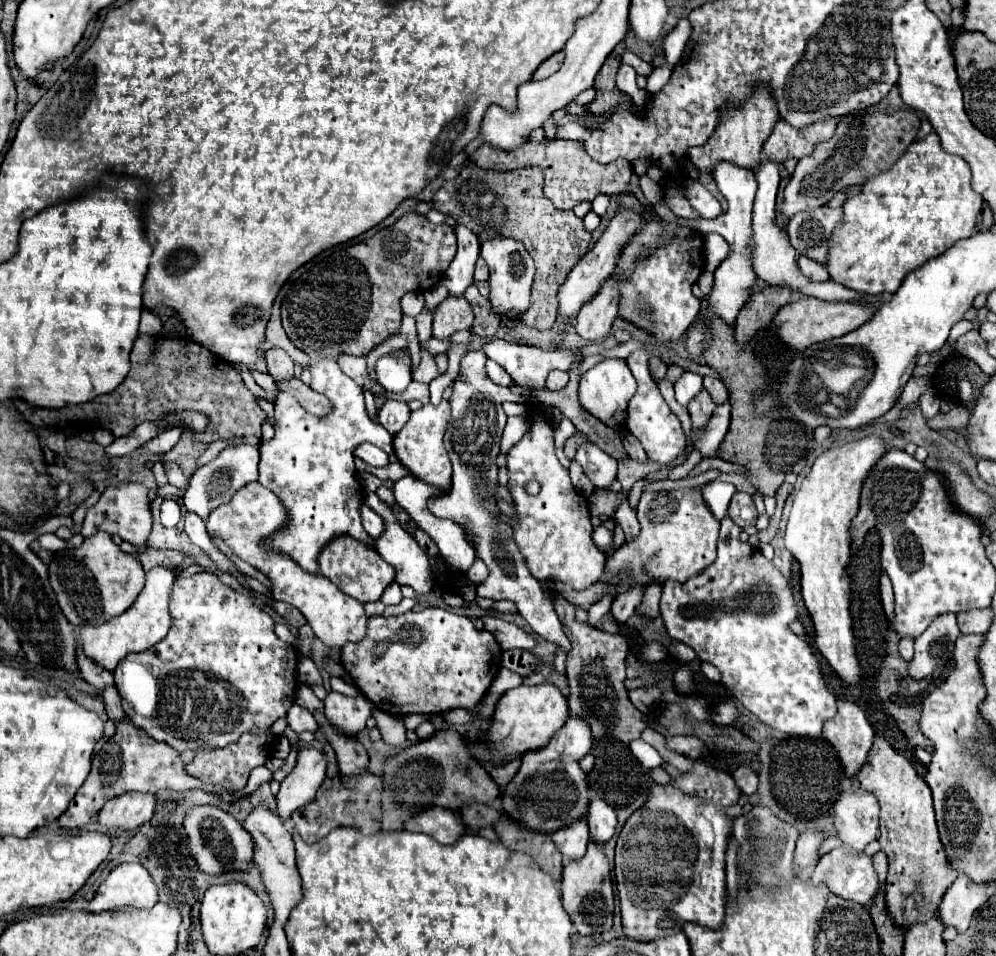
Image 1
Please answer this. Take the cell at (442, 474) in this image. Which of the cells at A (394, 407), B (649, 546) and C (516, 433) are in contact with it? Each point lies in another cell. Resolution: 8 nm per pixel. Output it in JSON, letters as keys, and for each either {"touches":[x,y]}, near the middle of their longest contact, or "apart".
{"A":{"touches":[404,425]},"B":"apart","C":"apart"}

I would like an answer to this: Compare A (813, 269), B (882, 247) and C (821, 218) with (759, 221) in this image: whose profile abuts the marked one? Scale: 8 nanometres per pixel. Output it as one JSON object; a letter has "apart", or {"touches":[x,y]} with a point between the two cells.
{"A":{"touches":[804,275]},"B":{"touches":[853,289]},"C":{"touches":[791,244]}}

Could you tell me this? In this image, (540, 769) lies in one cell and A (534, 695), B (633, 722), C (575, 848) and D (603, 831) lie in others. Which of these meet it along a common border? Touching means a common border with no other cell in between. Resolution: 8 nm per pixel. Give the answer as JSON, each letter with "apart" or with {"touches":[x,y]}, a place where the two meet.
{"A":{"touches":[548,741]},"B":{"touches":[587,723]},"C":{"touches":[569,823]},"D":{"touches":[588,805]}}

